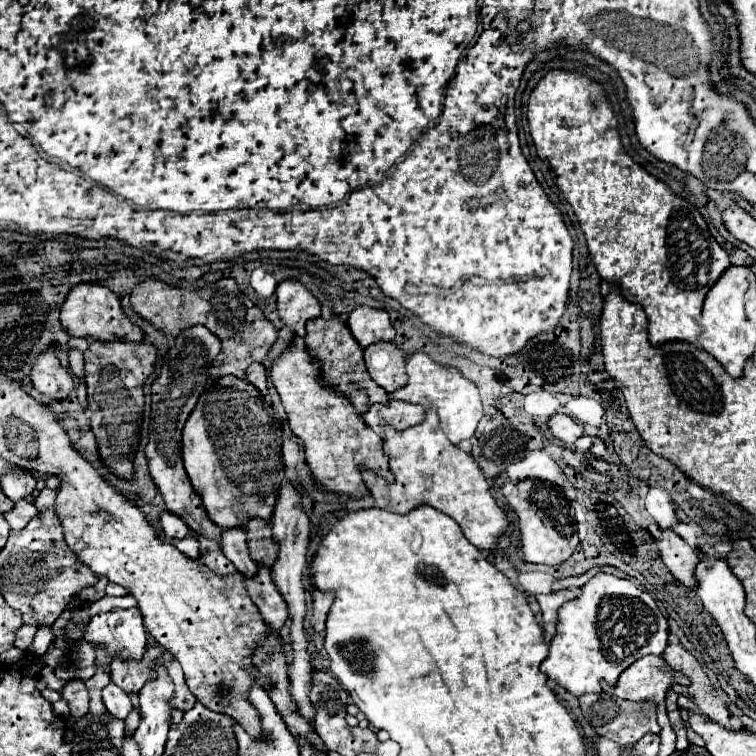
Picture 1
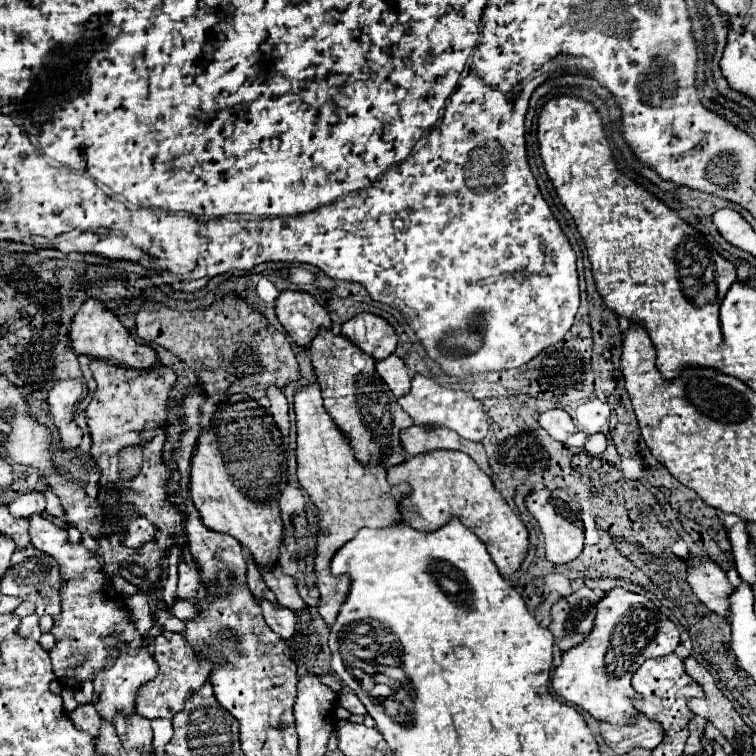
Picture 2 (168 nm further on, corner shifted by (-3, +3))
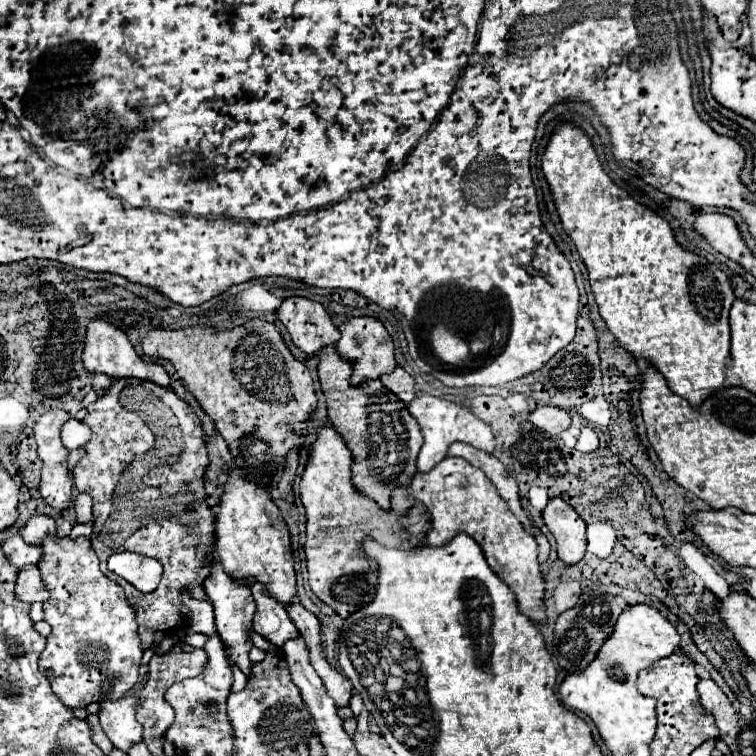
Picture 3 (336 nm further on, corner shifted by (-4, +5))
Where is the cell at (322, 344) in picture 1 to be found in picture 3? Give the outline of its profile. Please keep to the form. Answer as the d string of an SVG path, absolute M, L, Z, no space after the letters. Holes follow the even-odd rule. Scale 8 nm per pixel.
M333 345L319 351L319 381L327 401L329 423L345 439L353 453L353 483L355 487L377 501L383 509L389 509L389 493L399 485L407 485L417 471L415 461L423 445L423 435L417 421L407 411L405 403L391 393L379 379L367 379L359 385L351 385L353 363L343 359Z

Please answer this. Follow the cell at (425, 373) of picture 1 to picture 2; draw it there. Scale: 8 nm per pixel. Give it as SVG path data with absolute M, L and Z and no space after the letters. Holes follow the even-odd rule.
M416 375L412 379L410 393L400 397L398 405L420 427L448 427L448 429L456 431L460 437L464 437L468 441L482 441L486 437L486 433L488 433L488 417L484 413L482 401L474 399L470 393L464 393L464 391L444 389L442 385L434 383L428 377L422 377L422 375Z

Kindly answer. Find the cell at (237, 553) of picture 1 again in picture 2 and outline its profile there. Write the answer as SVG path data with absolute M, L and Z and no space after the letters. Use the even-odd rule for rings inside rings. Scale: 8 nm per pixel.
M248 559L248 589L250 589L252 595L258 599L258 603L260 603L260 599L268 599L270 603L276 603L272 591L270 591L270 589L266 587L266 583L262 581L262 575L260 575L260 571L258 571L258 565L256 565L252 559Z

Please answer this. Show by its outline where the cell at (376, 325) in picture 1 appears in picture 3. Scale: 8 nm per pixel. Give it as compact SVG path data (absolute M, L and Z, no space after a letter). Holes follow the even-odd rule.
M353 317L345 321L343 325L339 325L339 331L341 331L341 339L335 347L341 353L341 357L355 363L351 383L361 383L365 379L377 379L383 373L391 373L397 367L395 357L393 357L393 339L381 321L373 317Z

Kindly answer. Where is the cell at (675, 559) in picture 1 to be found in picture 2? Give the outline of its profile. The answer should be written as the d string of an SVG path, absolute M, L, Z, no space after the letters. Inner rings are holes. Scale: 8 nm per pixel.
M708 557L704 561L688 559L688 583L698 599L714 613L728 619L728 595L732 595L734 587L730 585L726 573L712 563Z

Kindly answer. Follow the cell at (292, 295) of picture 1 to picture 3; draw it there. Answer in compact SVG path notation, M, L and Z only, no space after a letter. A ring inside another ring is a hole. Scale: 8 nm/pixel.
M287 297L277 309L277 319L289 331L293 343L307 355L339 341L339 329L333 325L325 307L313 299Z

